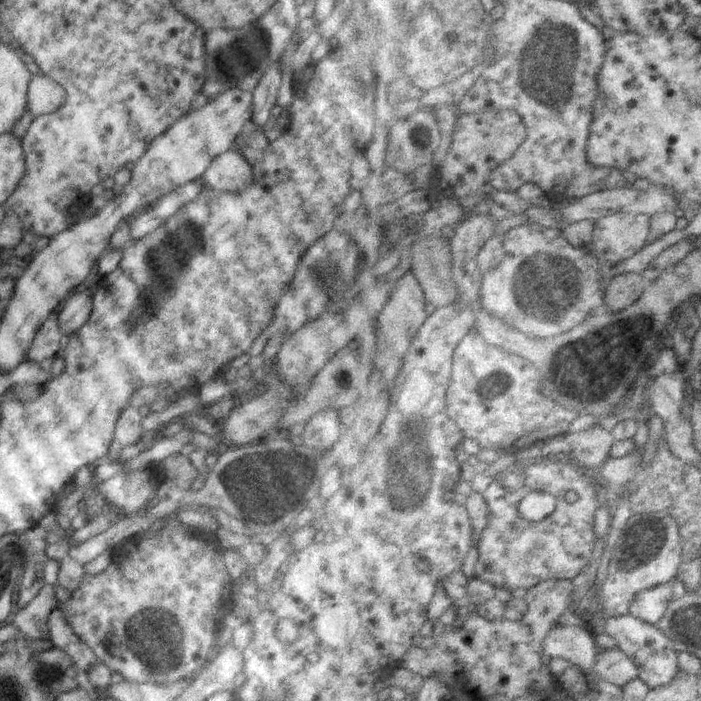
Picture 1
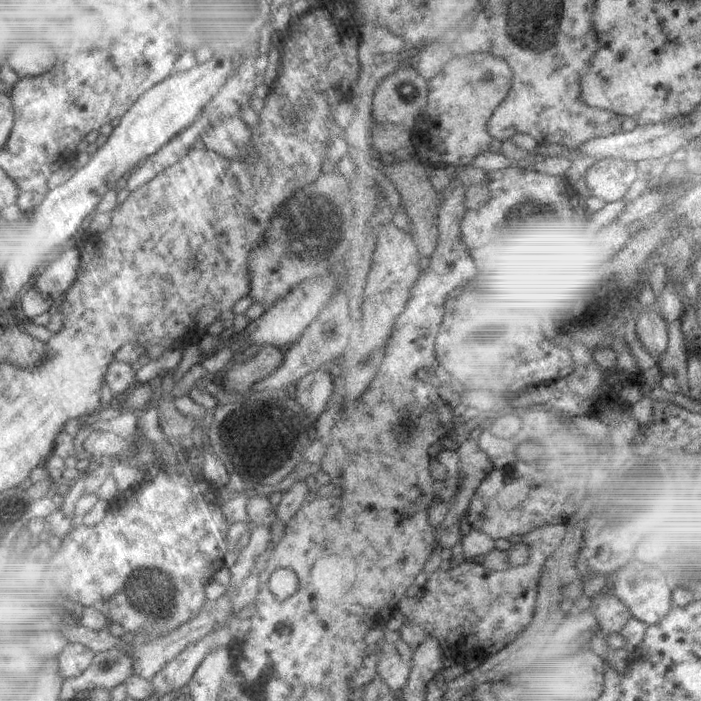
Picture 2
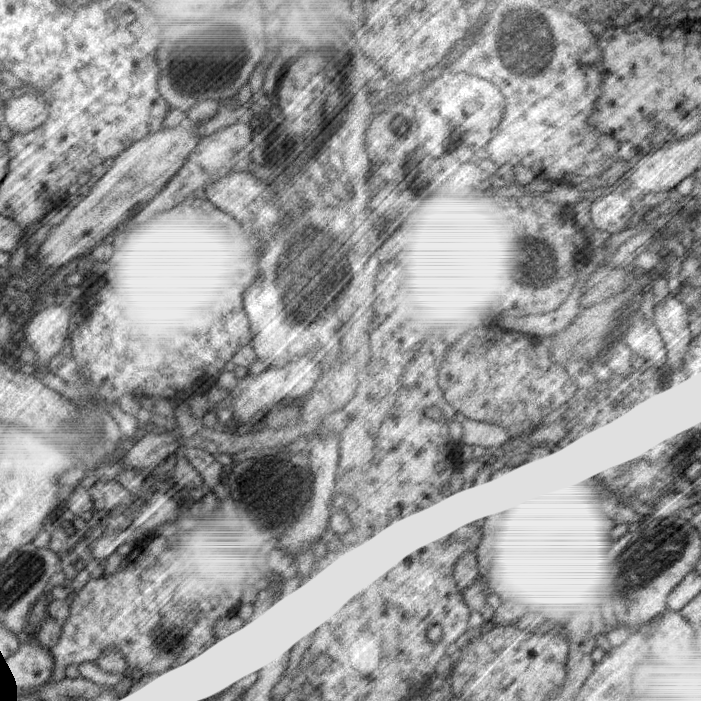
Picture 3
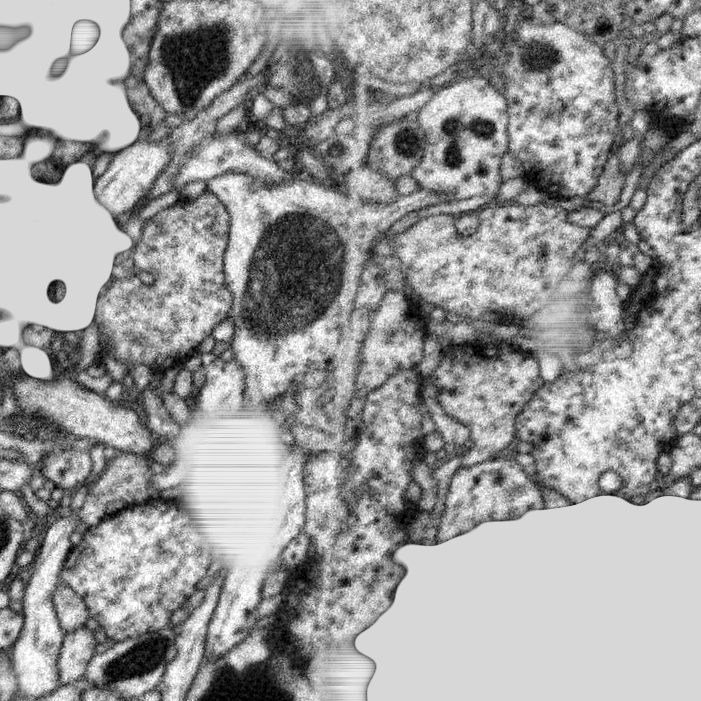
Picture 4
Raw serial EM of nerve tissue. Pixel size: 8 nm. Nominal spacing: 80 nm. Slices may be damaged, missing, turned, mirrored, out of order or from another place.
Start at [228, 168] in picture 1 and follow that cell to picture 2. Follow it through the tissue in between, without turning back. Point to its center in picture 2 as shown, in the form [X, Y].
[230, 137]

